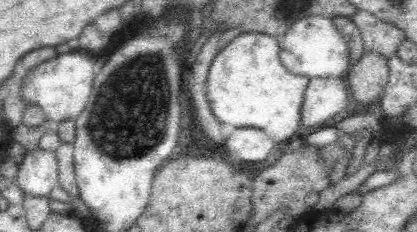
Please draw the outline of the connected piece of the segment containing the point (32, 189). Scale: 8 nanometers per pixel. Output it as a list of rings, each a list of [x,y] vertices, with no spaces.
[[[27,151],[19,164],[16,183],[23,197],[49,197],[52,188],[59,184],[54,151]]]

